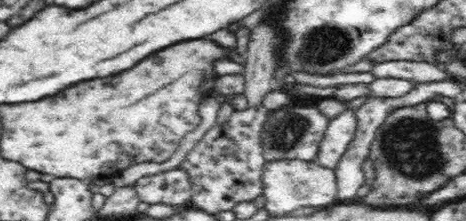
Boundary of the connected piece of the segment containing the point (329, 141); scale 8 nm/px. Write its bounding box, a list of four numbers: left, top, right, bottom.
[314,109,357,169]

